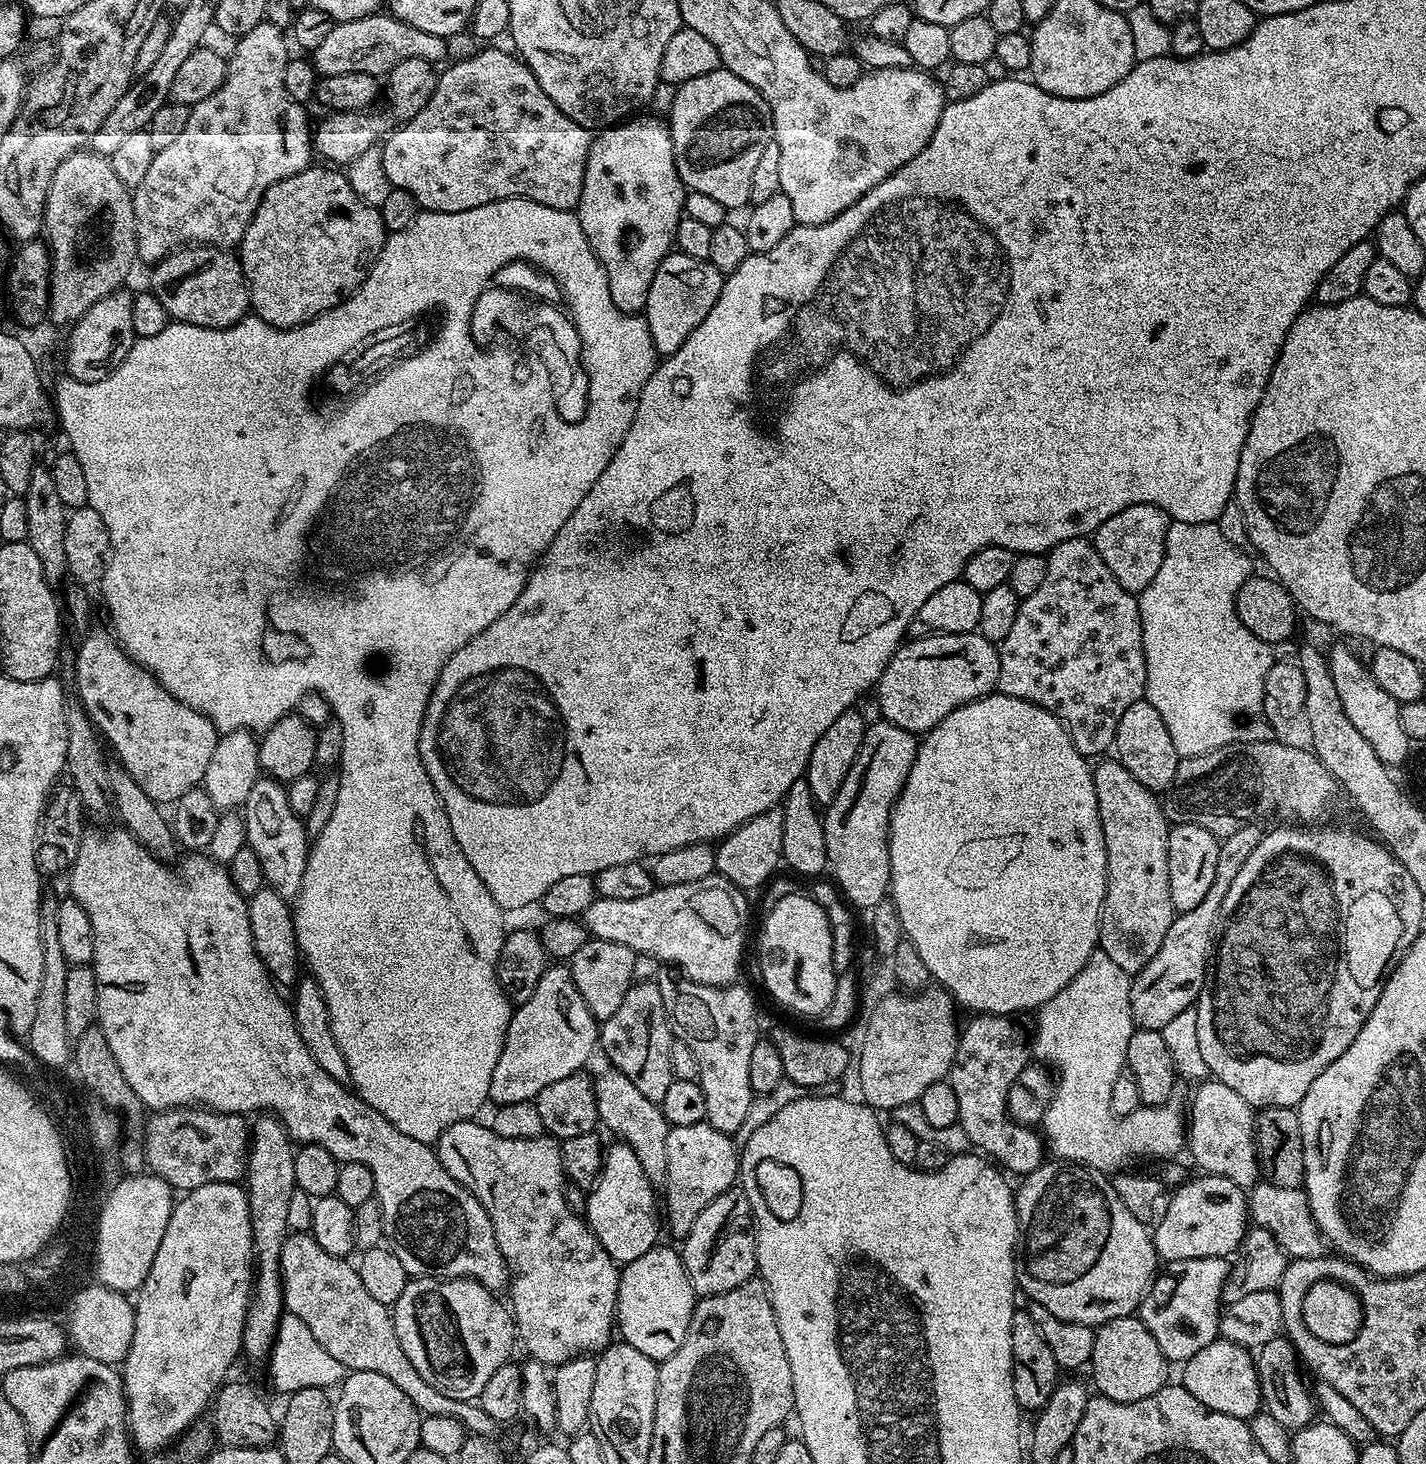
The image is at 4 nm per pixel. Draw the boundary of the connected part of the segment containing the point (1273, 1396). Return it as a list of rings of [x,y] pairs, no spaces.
[[[1279,1334],[1255,1349],[1254,1359],[1263,1411],[1278,1418],[1278,1422],[1282,1422],[1282,1426],[1289,1430],[1305,1428],[1306,1425],[1313,1423],[1318,1416],[1318,1405],[1314,1399],[1313,1389],[1310,1384],[1308,1388],[1307,1382],[1304,1381],[1305,1373],[1296,1355],[1296,1347],[1292,1345],[1287,1335]]]

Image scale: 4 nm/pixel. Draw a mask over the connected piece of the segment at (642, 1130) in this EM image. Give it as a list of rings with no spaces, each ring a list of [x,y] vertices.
[[[609,1067],[608,1072],[595,1077],[596,1101],[598,1102],[599,1123],[613,1132],[617,1141],[626,1143],[638,1157],[642,1170],[646,1170],[648,1181],[653,1186],[663,1186],[668,1182],[666,1170],[666,1138],[670,1125],[662,1114],[659,1104],[650,1102],[636,1087],[626,1074],[616,1068]]]

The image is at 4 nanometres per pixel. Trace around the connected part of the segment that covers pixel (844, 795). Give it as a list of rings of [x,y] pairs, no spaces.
[[[889,720],[877,721],[865,727],[858,758],[854,758],[842,790],[834,794],[834,802],[827,804],[822,816],[831,879],[845,901],[856,910],[871,910],[878,902],[889,899],[892,871],[888,827],[892,808],[914,766],[918,747],[913,733],[894,726]]]

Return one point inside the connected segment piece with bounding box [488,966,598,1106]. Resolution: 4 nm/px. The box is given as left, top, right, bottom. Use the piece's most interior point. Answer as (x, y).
(553, 1034)

